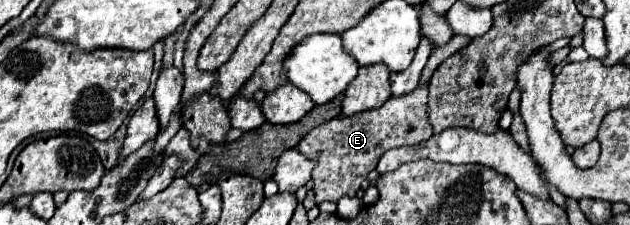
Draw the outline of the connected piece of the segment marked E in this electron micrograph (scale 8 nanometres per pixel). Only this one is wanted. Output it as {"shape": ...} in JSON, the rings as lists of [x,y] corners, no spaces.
{"shape":[[[422,83],[412,93],[390,97],[376,111],[362,111],[352,117],[336,117],[318,125],[300,141],[298,149],[318,163],[312,173],[312,181],[316,201],[322,203],[338,201],[344,195],[354,197],[368,173],[376,169],[376,161],[380,161],[388,149],[422,143],[432,135],[432,125],[428,121],[428,85]]]}

